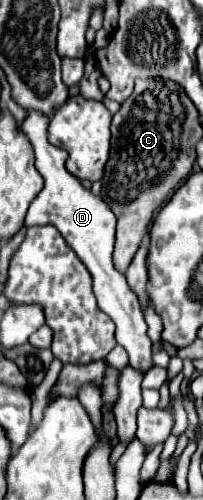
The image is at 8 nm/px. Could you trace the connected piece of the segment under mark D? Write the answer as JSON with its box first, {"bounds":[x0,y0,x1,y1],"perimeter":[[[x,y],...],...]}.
{"bounds":[20,109,152,373],"perimeter":[[[26,109],[26,117],[20,125],[24,135],[28,137],[32,151],[34,151],[34,165],[38,173],[44,177],[44,189],[36,195],[32,201],[28,215],[26,215],[26,227],[32,225],[54,225],[60,235],[66,239],[66,243],[74,249],[74,253],[84,261],[86,269],[90,271],[94,279],[94,295],[98,301],[98,307],[110,315],[110,319],[116,325],[116,341],[122,345],[130,355],[130,367],[148,373],[152,363],[152,341],[146,335],[146,321],[142,317],[138,295],[130,289],[126,283],[124,273],[120,273],[112,263],[112,251],[114,251],[114,227],[116,217],[112,209],[96,197],[92,191],[84,189],[82,183],[68,173],[64,167],[68,153],[48,141],[48,117],[44,113],[38,113],[36,109]]]}

